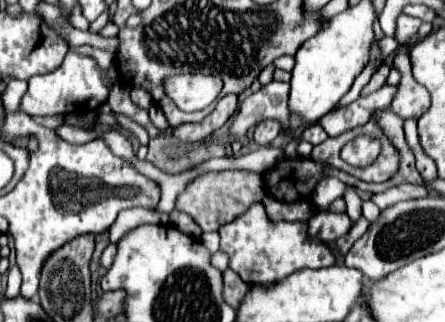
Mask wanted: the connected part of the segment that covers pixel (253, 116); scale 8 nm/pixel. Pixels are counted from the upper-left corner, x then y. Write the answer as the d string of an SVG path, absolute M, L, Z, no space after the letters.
M270 82L262 86L258 92L250 94L236 116L236 120L230 126L230 134L234 138L244 138L244 134L258 124L260 120L274 118L282 124L288 122L288 90L290 86L286 82Z

